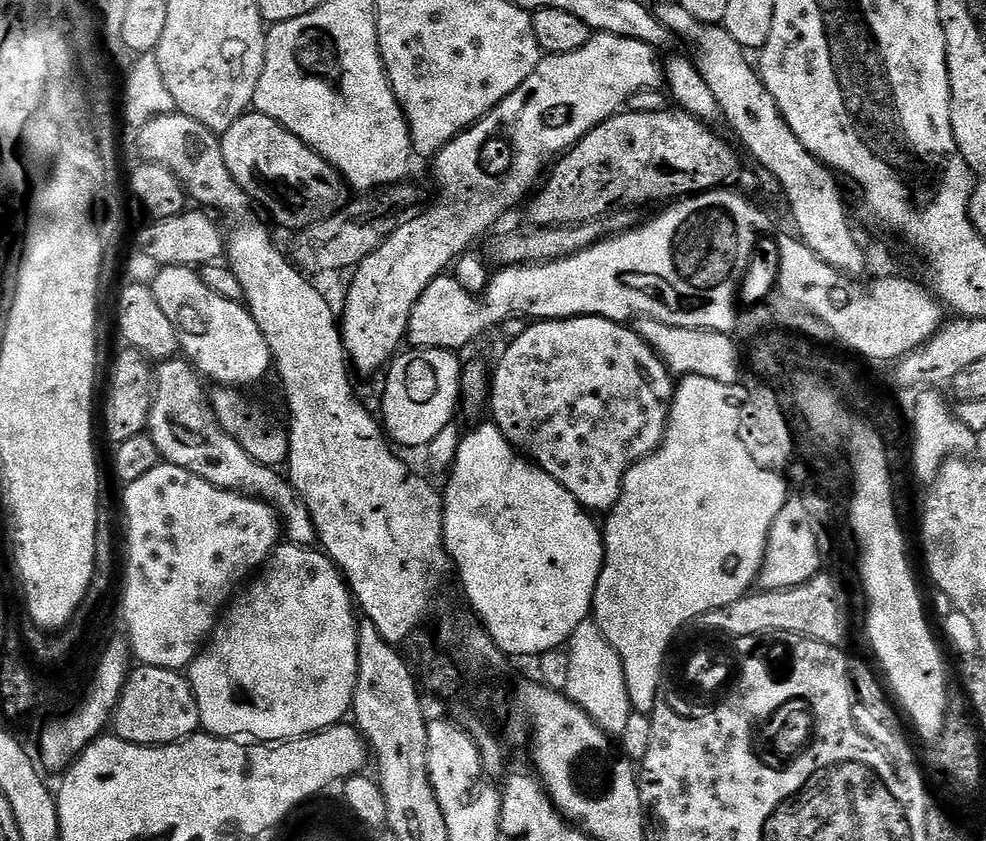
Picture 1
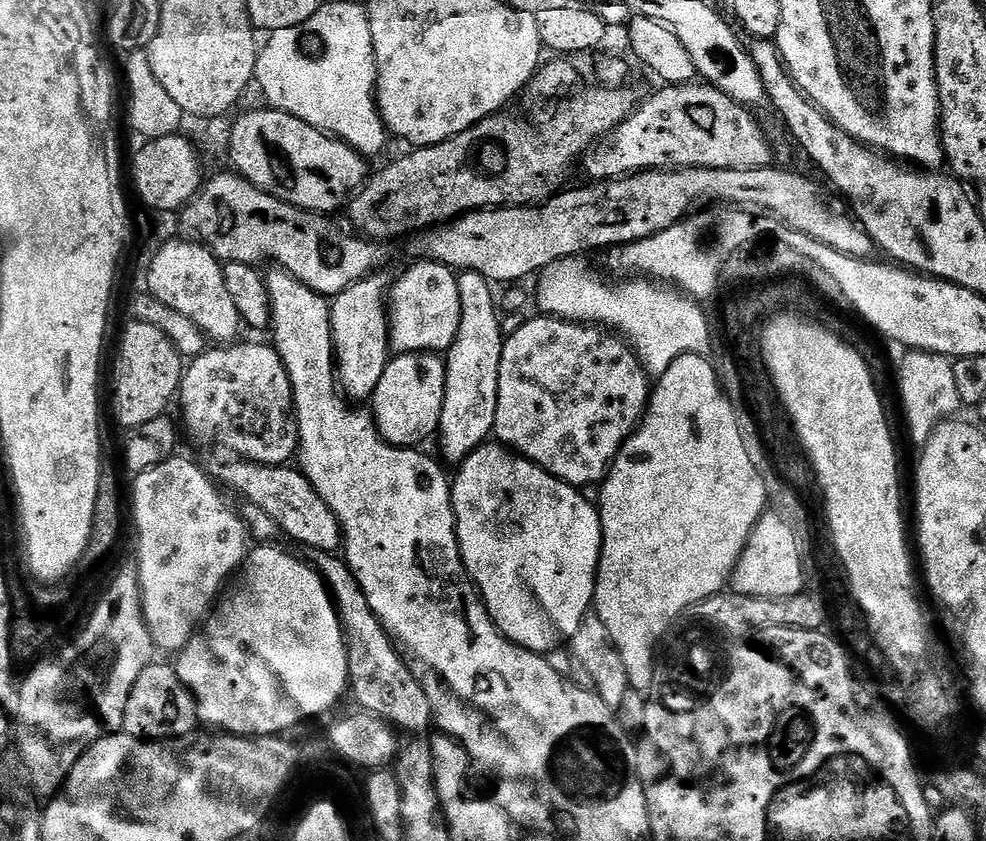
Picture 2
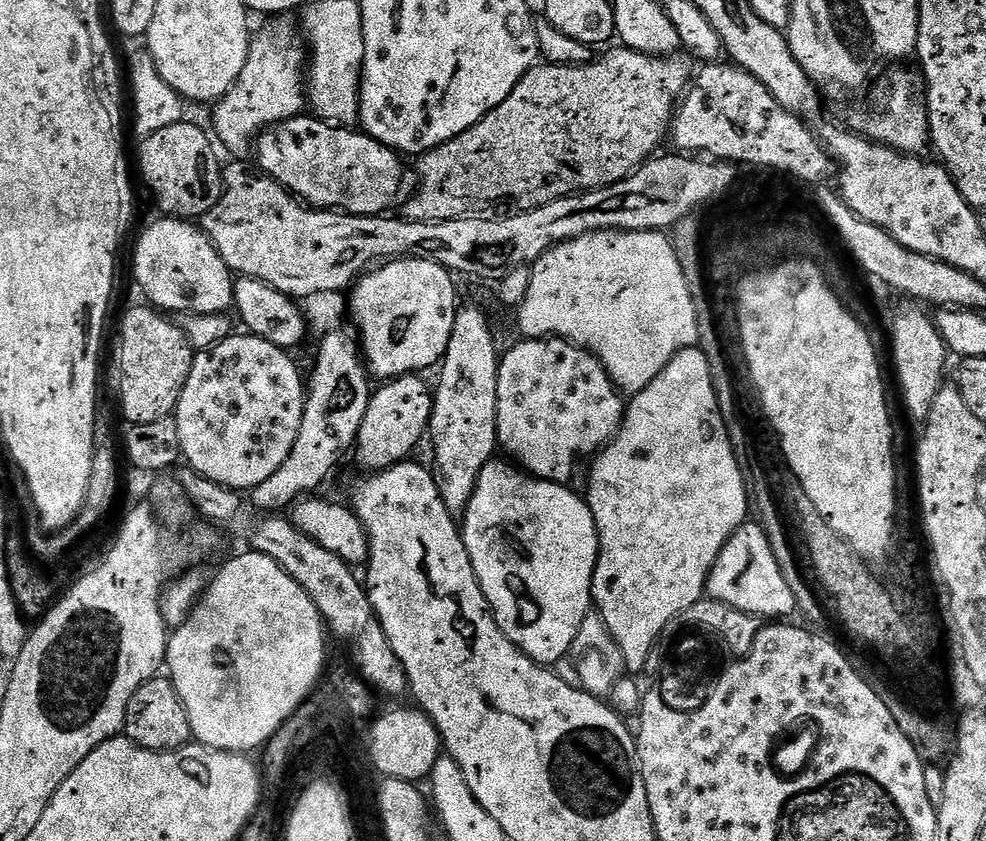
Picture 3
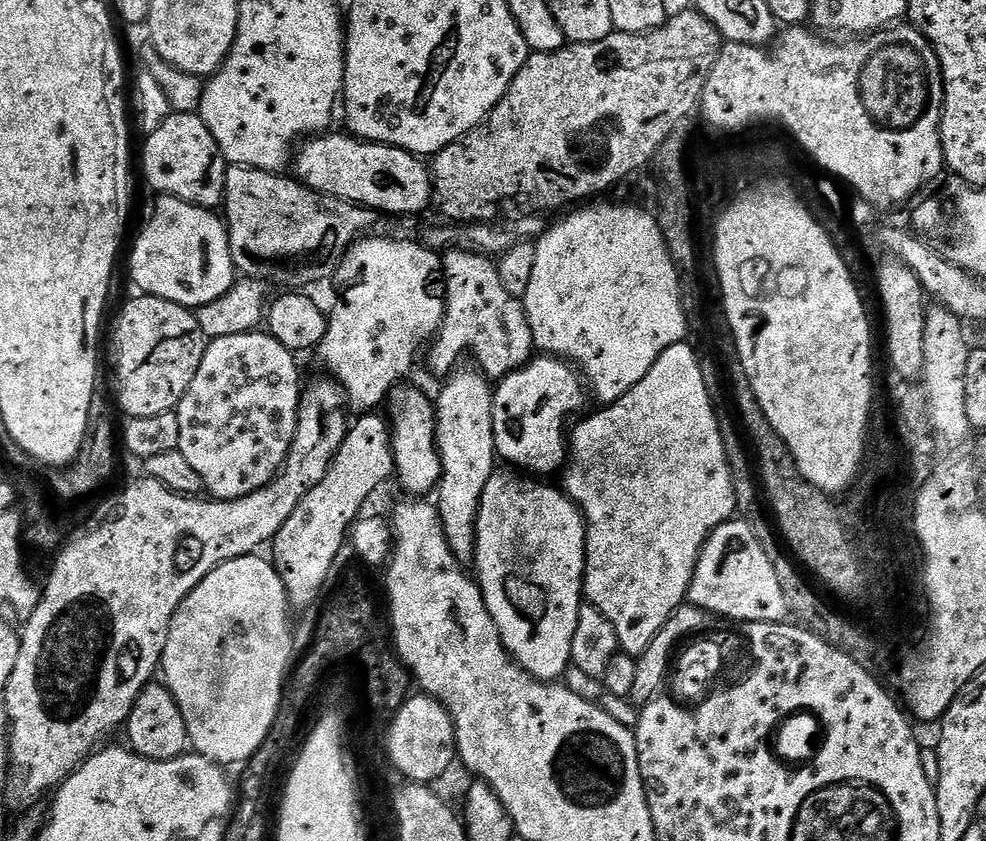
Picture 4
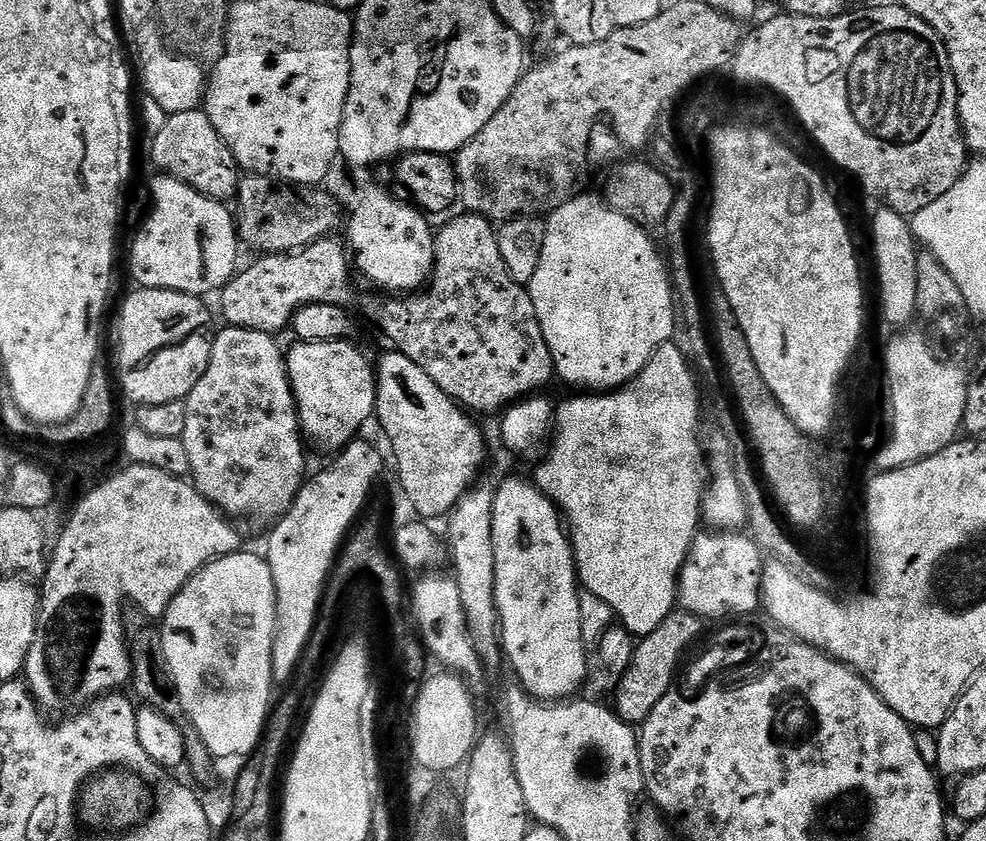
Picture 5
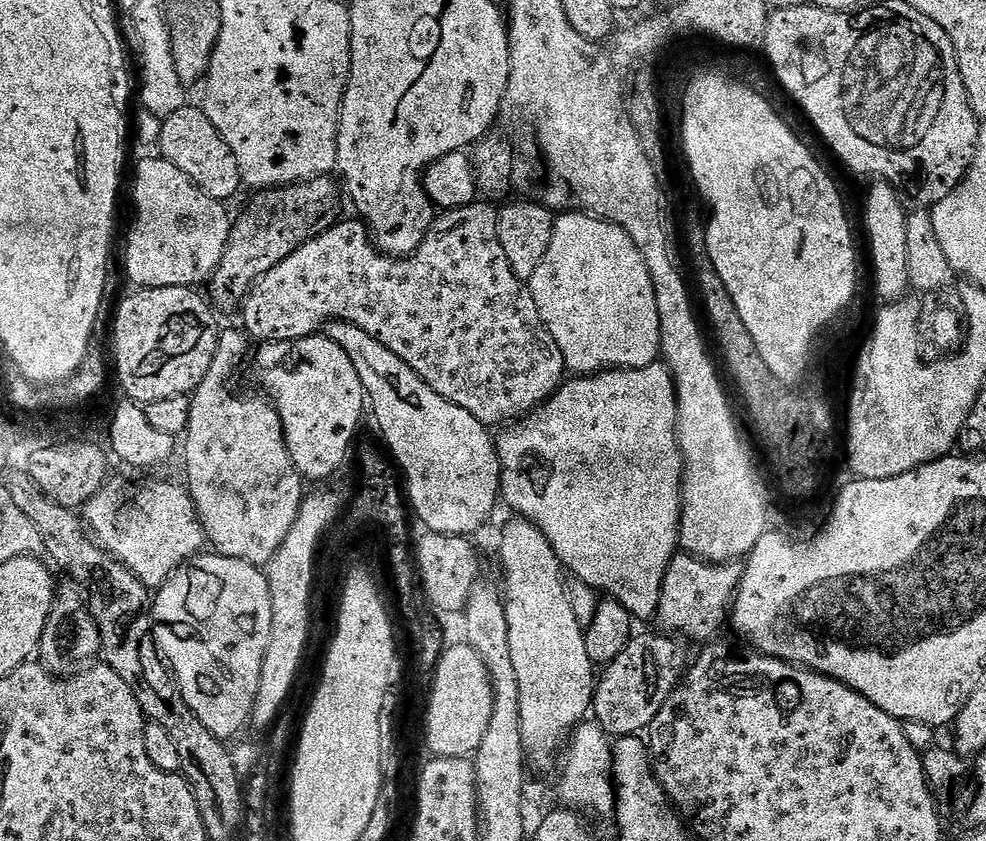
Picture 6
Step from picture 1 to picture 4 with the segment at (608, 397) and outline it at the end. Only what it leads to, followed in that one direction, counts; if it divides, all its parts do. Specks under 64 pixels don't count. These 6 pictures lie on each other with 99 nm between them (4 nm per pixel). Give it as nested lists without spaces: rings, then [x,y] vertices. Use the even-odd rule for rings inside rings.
[[[547,354],[529,360],[499,381],[492,393],[497,457],[501,461],[509,460],[513,469],[540,478],[548,478],[551,472],[559,473],[568,459],[570,447],[566,429],[573,417],[585,411],[587,400],[590,396],[585,381],[569,361]]]

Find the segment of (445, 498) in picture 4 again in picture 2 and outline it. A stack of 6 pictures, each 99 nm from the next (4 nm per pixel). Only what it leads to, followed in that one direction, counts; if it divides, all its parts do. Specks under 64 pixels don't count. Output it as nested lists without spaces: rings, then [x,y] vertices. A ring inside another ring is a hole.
[[[460,272],[456,281],[462,314],[458,322],[458,334],[446,353],[446,398],[442,402],[442,418],[438,429],[440,456],[445,461],[448,459],[452,466],[463,464],[473,450],[489,443],[496,431],[498,370],[502,366],[502,350],[506,339],[506,332],[500,329],[498,296],[492,293],[494,288],[489,280],[477,272]]]

